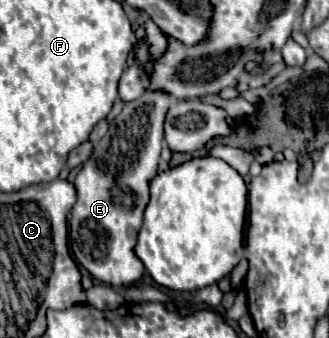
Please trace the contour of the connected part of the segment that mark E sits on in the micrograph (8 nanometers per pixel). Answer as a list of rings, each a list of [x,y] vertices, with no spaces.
[[[145,91],[135,101],[129,101],[123,111],[109,123],[107,135],[93,145],[91,157],[81,165],[75,177],[77,203],[71,209],[69,243],[75,259],[101,283],[113,287],[127,287],[143,277],[145,265],[135,255],[137,233],[143,223],[143,211],[149,203],[149,183],[157,175],[157,163],[163,147],[163,121],[169,109],[171,97],[163,91]]]

